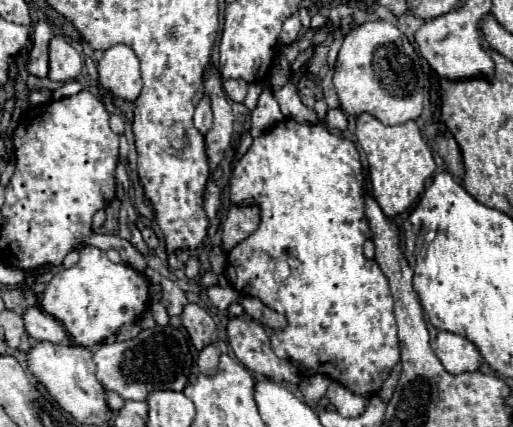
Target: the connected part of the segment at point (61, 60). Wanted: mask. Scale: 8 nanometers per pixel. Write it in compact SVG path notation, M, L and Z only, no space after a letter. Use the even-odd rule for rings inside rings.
M54 36L50 40L50 80L68 82L74 80L82 72L80 54L62 38Z

